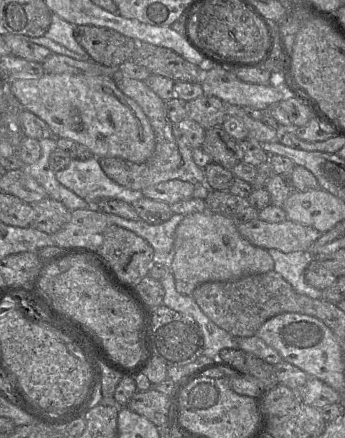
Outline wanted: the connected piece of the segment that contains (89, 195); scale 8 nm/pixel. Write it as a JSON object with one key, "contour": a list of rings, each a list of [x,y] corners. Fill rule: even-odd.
{"contour":[[[99,158],[72,159],[69,165],[55,171],[57,180],[90,205],[103,198],[114,198],[132,203],[144,197],[141,190],[129,189],[109,178],[100,166]]]}

